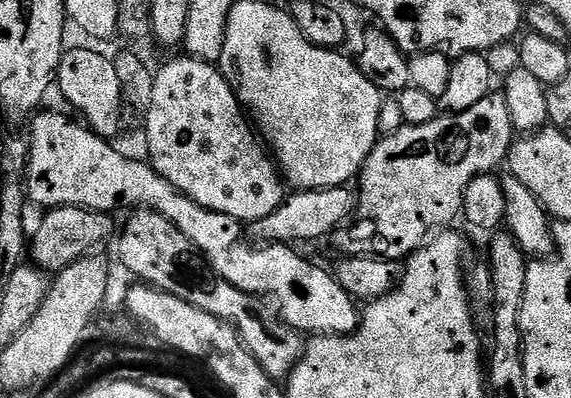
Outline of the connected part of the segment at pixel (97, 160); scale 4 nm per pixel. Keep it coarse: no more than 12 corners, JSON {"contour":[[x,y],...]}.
{"contour":[[64,115],[31,120],[40,206],[157,211],[215,274],[297,333],[351,335],[361,308],[282,243],[240,243],[143,158]]}

